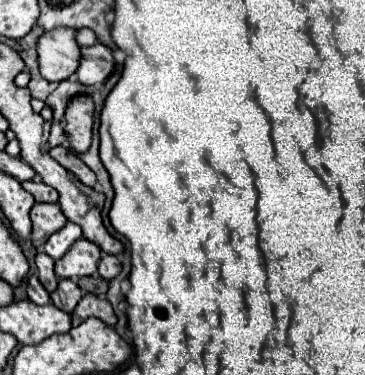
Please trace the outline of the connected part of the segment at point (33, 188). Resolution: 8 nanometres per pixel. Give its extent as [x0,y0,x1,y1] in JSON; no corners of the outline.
[22,180,60,202]

